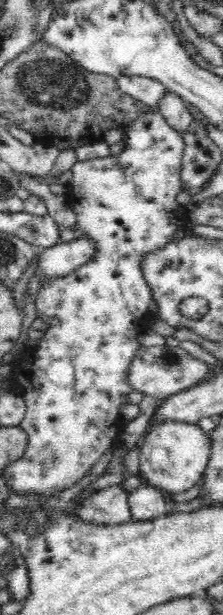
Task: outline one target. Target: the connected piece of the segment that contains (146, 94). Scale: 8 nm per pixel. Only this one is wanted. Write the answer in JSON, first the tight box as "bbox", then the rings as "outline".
{"bbox":[117,76,167,107],"outline":[[[122,76],[117,78],[117,84],[123,93],[150,107],[156,107],[167,93],[164,84],[150,77]]]}

